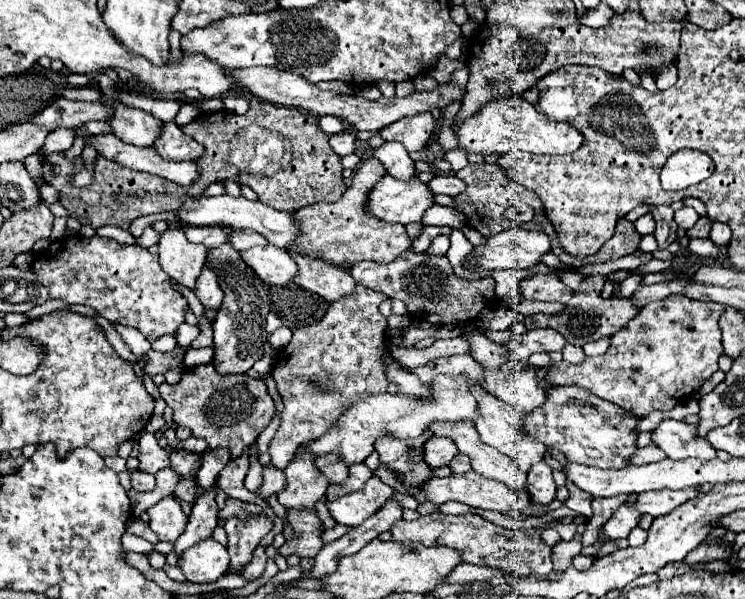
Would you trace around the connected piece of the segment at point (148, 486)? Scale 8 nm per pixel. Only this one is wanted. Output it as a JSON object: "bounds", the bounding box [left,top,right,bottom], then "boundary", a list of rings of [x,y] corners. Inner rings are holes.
{"bounds":[131,472,155,492],"boundary":[[[133,472],[131,474],[131,484],[137,492],[151,492],[155,488],[155,476],[143,474],[143,472]]]}

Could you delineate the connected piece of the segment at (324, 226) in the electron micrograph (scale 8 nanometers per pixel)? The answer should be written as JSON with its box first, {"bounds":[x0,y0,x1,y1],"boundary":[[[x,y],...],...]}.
{"bounds":[287,158,411,268],"boundary":[[[369,158],[355,170],[353,184],[345,190],[341,200],[333,204],[319,202],[315,206],[305,206],[303,210],[295,210],[293,220],[301,234],[297,234],[295,242],[287,246],[287,252],[297,252],[303,256],[327,260],[339,268],[347,268],[347,266],[351,268],[355,262],[363,262],[363,260],[391,262],[401,252],[405,252],[411,246],[405,228],[401,224],[383,222],[365,208],[369,200],[369,192],[385,176],[385,172],[387,172],[385,166],[377,158]]]}

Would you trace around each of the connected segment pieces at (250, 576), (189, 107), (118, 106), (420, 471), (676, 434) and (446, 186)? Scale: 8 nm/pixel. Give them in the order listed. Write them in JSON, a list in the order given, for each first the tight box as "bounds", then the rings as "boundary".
[{"bounds":[241,546,267,580],"boundary":[[[257,546],[255,554],[251,558],[251,562],[245,566],[245,570],[241,572],[247,580],[257,580],[263,576],[265,572],[265,564],[267,564],[267,556],[265,556],[265,546]]]},{"bounds":[175,104,199,126],"boundary":[[[183,104],[181,110],[179,110],[177,116],[175,116],[175,124],[177,124],[177,126],[185,126],[185,124],[189,124],[197,114],[199,114],[199,108],[197,108],[197,106],[193,106],[193,104]]]},{"bounds":[101,96,161,146],"boundary":[[[103,96],[101,102],[107,102],[107,106],[115,106],[115,118],[111,118],[109,124],[117,138],[135,146],[153,146],[153,140],[161,132],[161,120],[139,108],[127,106],[121,100]]]},{"bounds":[375,432,433,486],"boundary":[[[425,432],[413,440],[383,436],[375,442],[379,462],[391,466],[391,470],[395,470],[395,474],[399,474],[407,486],[423,486],[423,482],[433,476],[433,468],[429,468],[423,460],[423,446],[427,438],[431,438],[431,432]]]},{"bounds":[653,420,717,460],"boundary":[[[663,420],[653,430],[653,442],[659,444],[669,458],[683,460],[683,458],[699,458],[709,460],[717,458],[717,452],[705,438],[695,438],[695,424],[677,422],[677,420]]]},{"bounds":[429,174,467,196],"boundary":[[[441,174],[441,176],[435,176],[435,178],[429,182],[429,188],[431,188],[435,194],[455,196],[455,194],[461,194],[467,186],[465,186],[457,176]]]}]

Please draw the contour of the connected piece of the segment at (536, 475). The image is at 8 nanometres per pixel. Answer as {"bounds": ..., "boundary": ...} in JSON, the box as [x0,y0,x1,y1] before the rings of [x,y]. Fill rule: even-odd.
{"bounds":[527,462,555,504],"boundary":[[[537,462],[531,466],[527,474],[527,492],[531,494],[533,502],[537,504],[551,504],[555,500],[555,482],[553,482],[553,470],[547,462]]]}

